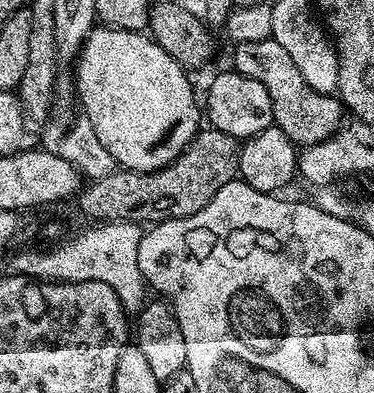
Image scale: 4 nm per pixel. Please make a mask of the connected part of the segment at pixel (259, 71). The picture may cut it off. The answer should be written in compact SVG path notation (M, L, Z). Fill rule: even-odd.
M273 38L260 42L244 42L234 44L233 71L244 74L248 78L256 78L264 90L268 90L268 98L272 98L274 124L292 138L299 149L305 150L314 144L324 142L333 136L344 123L344 105L337 95L320 93L304 80L304 74L292 62L292 55Z

